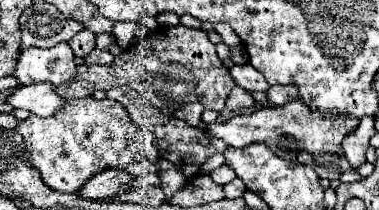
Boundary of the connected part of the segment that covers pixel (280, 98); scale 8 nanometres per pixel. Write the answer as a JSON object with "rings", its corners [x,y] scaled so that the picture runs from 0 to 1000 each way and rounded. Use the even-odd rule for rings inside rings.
{"rings":[[[718,405],[707,414],[702,462],[712,510],[739,510],[770,471],[786,471],[786,424],[776,405]]]}

